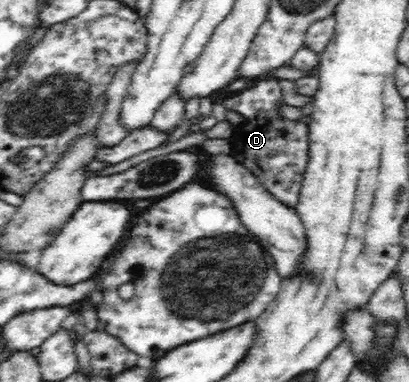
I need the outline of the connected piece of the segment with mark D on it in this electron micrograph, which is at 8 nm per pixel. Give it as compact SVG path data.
M261 77L254 86L234 93L222 104L227 110L233 110L244 118L241 125L233 126L232 137L229 138L232 157L258 176L263 186L277 200L290 207L297 206L303 174L309 160L309 127L300 120L289 120L279 115L279 108L284 104L279 80Z

